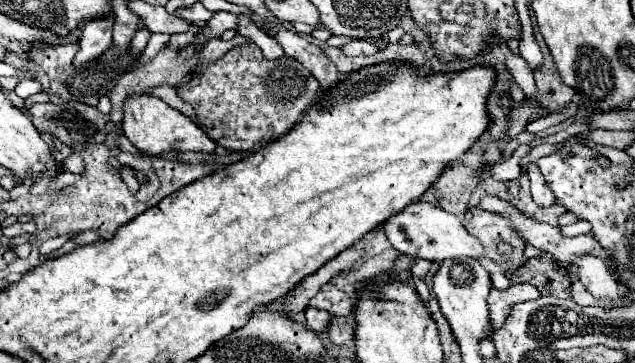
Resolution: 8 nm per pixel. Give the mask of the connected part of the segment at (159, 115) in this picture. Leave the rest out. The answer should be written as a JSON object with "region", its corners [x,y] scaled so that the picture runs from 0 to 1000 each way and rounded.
{"region":[[[214,259],[195,275],[195,325],[192,325],[195,375],[211,408],[233,430],[255,430],[265,419],[337,419],[337,386],[331,386],[296,320],[268,298],[258,275],[236,259]]]}

